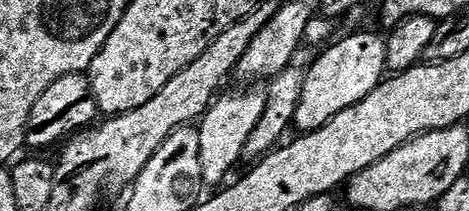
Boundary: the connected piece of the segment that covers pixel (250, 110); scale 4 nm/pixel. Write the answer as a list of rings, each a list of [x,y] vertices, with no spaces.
[[[256,87],[248,88],[252,89],[246,90],[245,93],[225,92],[223,95],[217,96],[216,100],[212,102],[212,106],[208,108],[208,112],[199,122],[201,179],[205,186],[223,186],[233,176],[232,168],[238,163],[241,164],[246,139],[250,139],[250,131],[254,131],[254,126],[257,125],[258,119],[262,115],[262,107],[266,107],[263,92]]]

